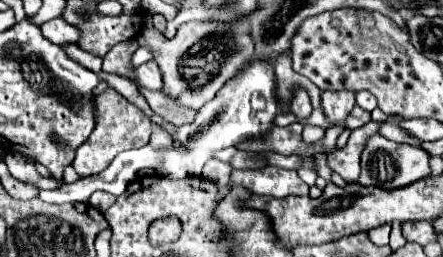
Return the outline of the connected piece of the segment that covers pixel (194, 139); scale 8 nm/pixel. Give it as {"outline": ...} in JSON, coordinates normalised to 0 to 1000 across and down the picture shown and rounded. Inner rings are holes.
{"outline":[[[573,226],[492,350],[483,389],[465,397],[447,428],[433,475],[397,490],[393,521],[366,498],[348,498],[339,553],[330,568],[271,591],[230,677],[181,693],[163,716],[140,716],[126,739],[90,739],[86,770],[113,794],[144,794],[144,786],[199,786],[203,755],[217,739],[239,739],[257,763],[271,763],[289,724],[289,708],[302,700],[302,669],[316,669],[321,654],[348,654],[357,685],[384,700],[451,685],[460,638],[492,584],[537,568],[564,545],[596,545],[596,529],[619,498],[623,444],[628,444],[628,389],[623,389],[619,249],[605,226]]]}

